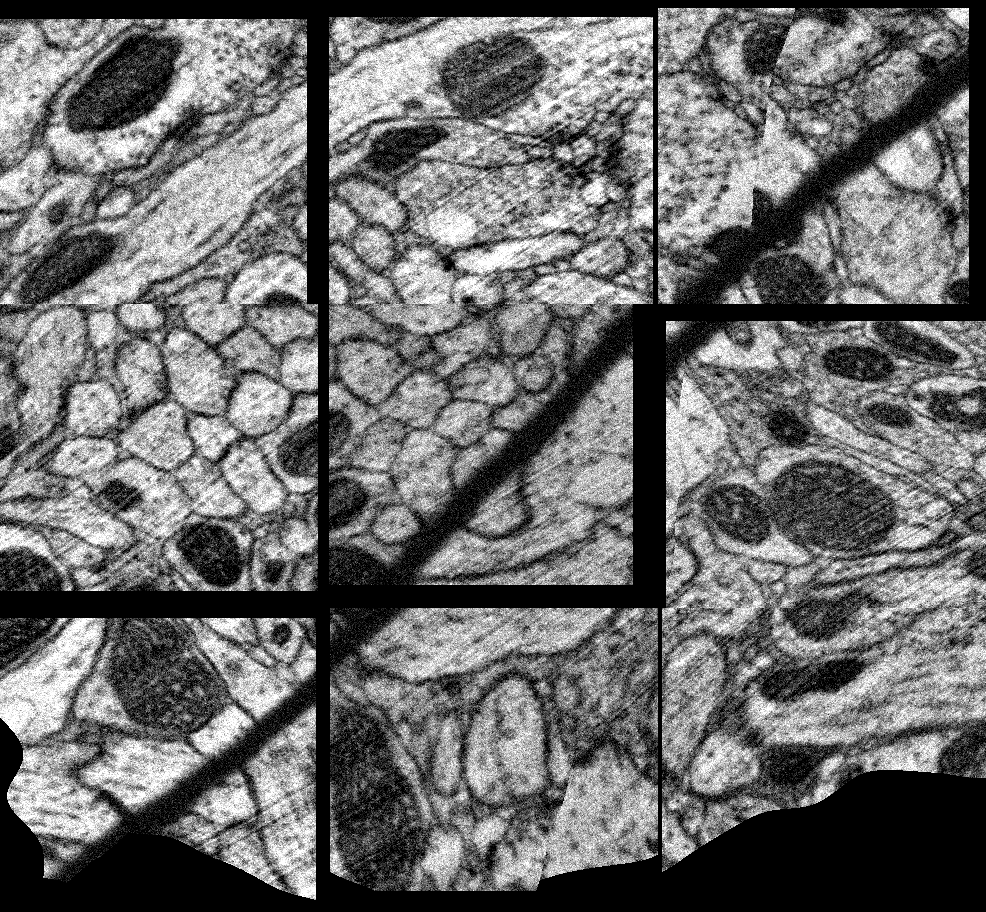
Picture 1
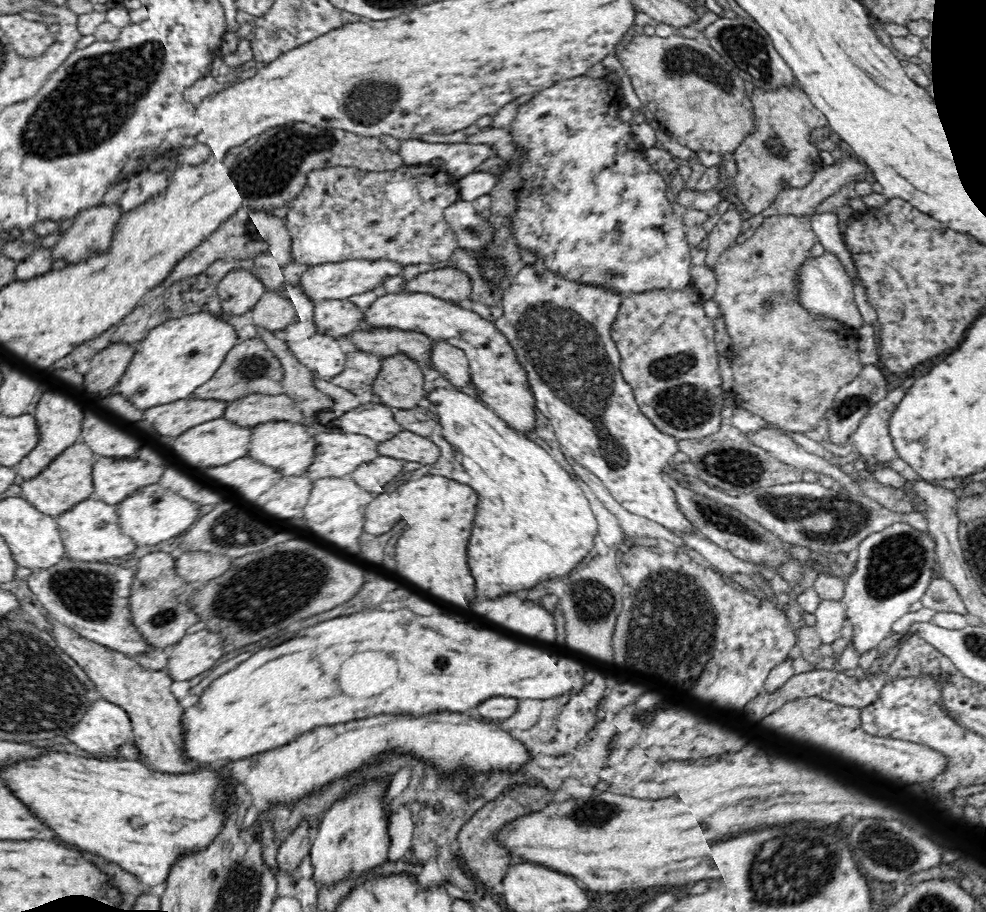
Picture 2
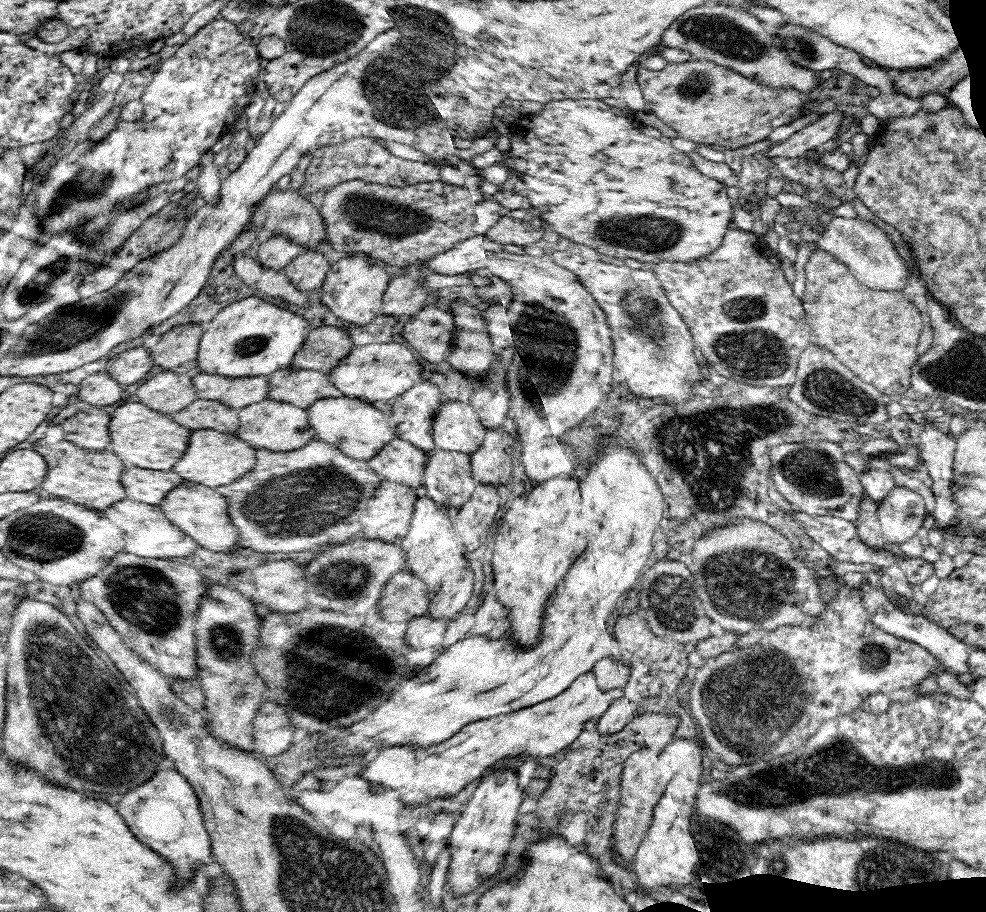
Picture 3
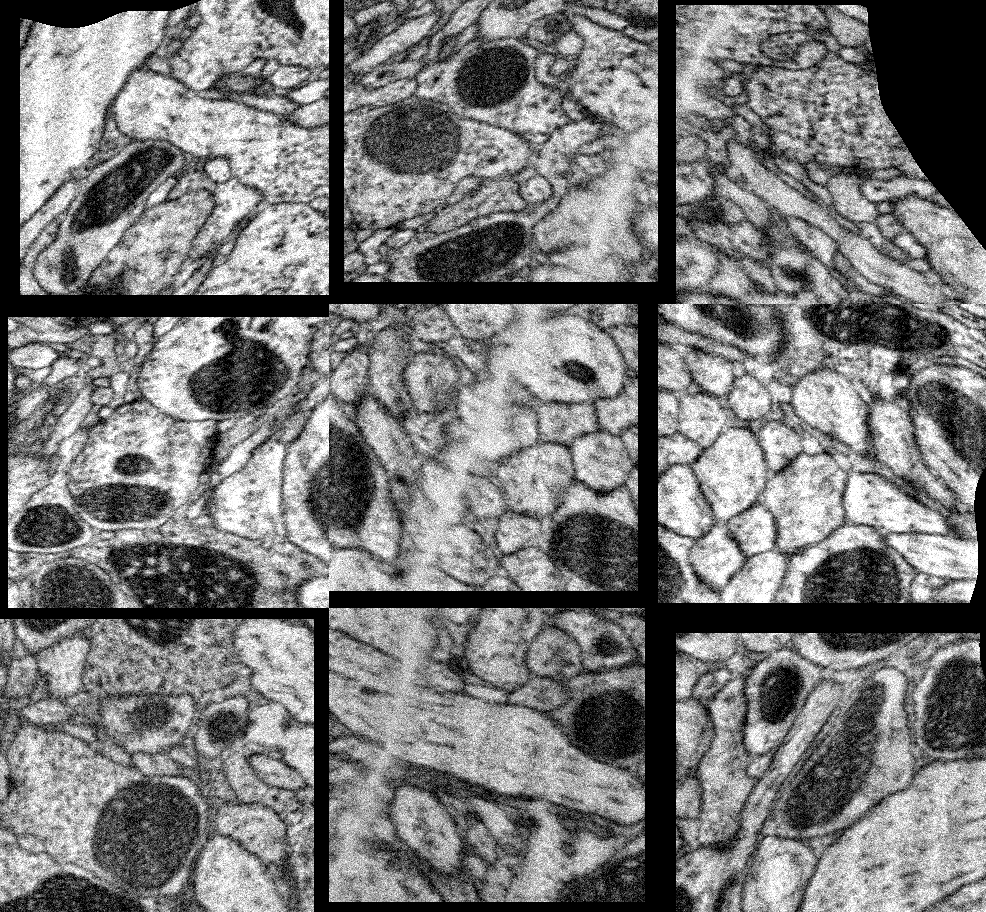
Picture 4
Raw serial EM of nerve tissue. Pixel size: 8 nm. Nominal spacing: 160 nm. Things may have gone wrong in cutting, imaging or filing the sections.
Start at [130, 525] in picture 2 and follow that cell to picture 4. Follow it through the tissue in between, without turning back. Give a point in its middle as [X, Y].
[714, 558]

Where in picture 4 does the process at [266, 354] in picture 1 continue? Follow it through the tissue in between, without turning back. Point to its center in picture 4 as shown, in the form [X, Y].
[677, 449]

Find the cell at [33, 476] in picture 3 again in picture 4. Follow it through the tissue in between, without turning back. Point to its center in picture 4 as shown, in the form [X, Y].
[872, 500]

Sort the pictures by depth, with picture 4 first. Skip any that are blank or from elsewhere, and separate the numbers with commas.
4, 3, 1, 2

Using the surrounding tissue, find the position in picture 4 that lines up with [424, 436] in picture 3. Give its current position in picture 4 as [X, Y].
[471, 516]

